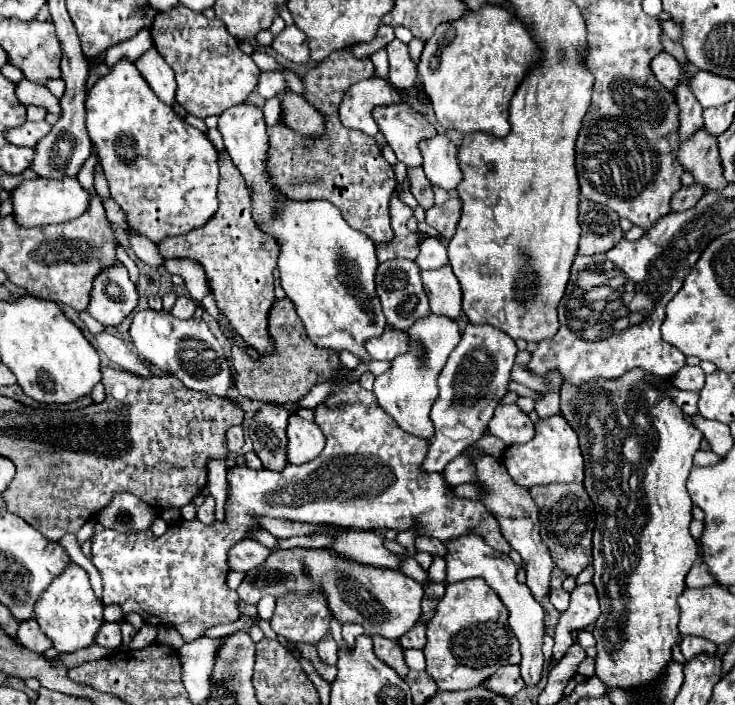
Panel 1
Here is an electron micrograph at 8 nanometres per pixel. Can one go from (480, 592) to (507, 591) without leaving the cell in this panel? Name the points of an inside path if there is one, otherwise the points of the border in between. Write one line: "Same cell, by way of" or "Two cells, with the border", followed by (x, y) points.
Two cells, with the border (448, 584), (482, 578), (496, 591), (498, 597), (500, 597), (502, 603), (504, 603), (509, 611), (509, 626), (520, 642), (521, 661), (519, 664)

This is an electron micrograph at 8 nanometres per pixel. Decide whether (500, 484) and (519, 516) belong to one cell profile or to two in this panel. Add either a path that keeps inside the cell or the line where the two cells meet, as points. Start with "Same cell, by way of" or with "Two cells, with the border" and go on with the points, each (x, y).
Same cell, by way of (512, 500)

